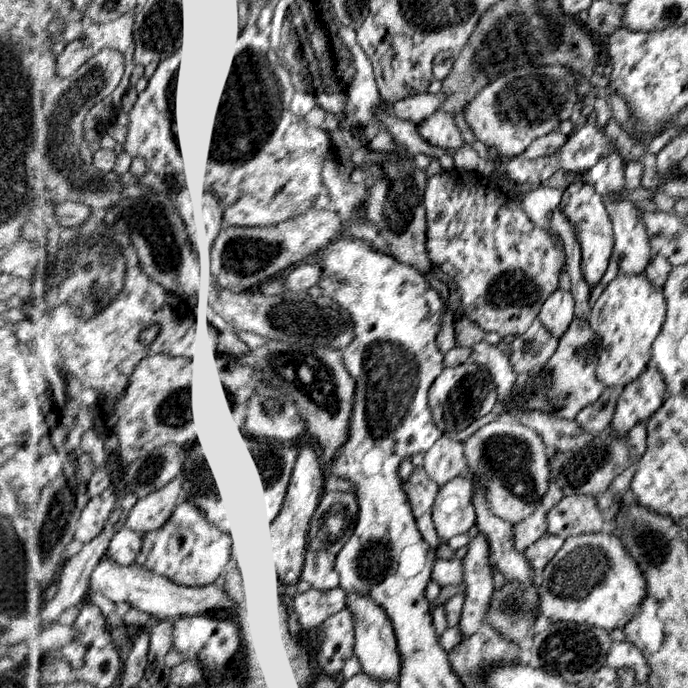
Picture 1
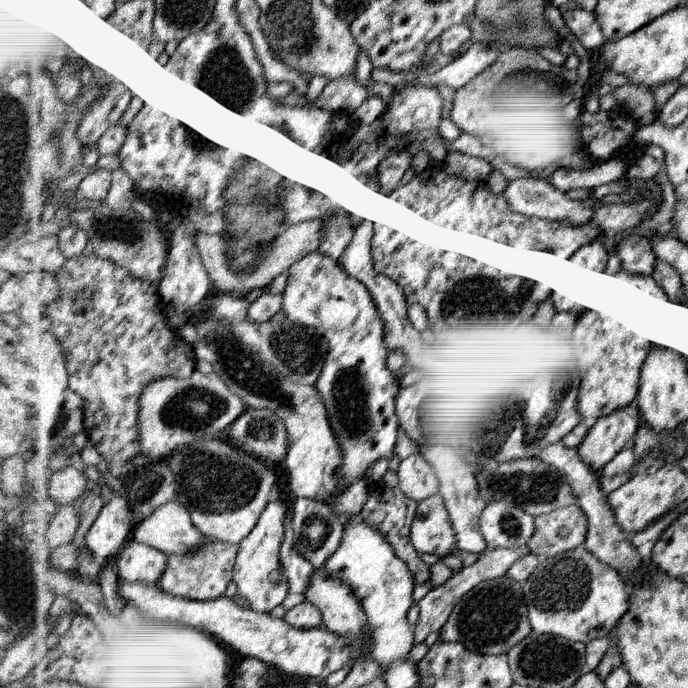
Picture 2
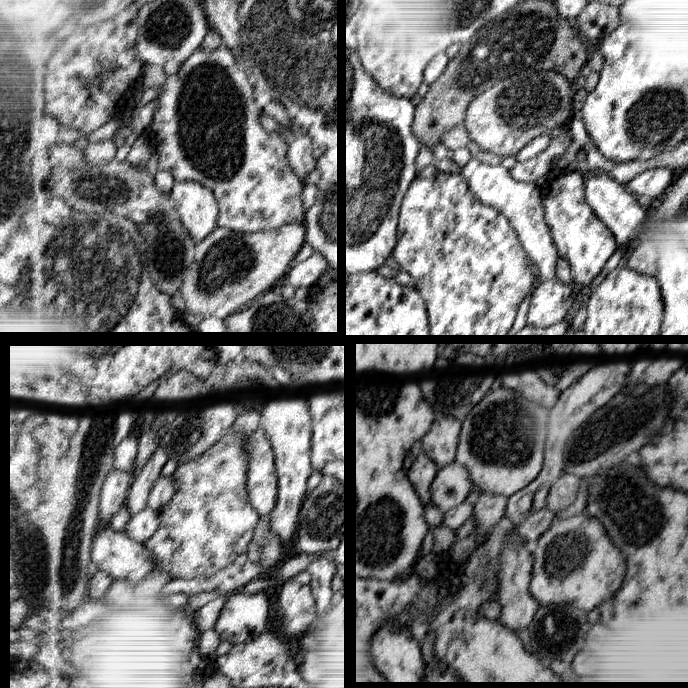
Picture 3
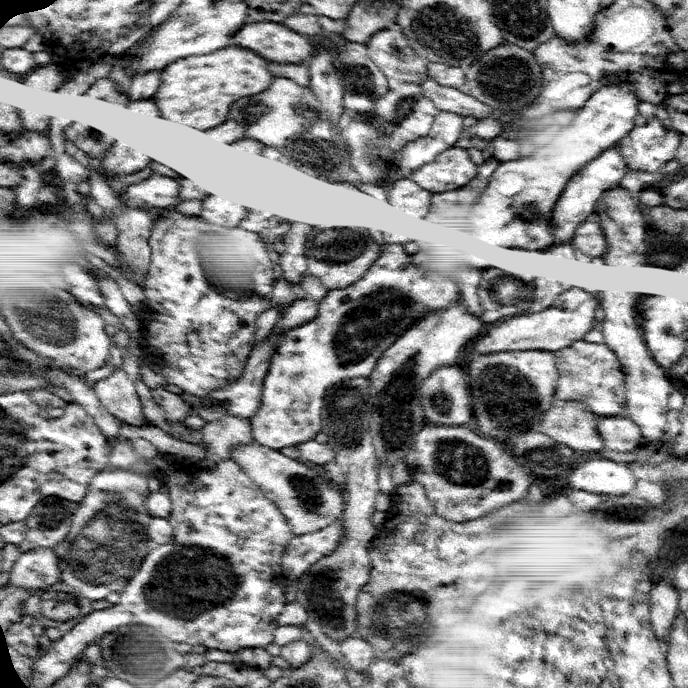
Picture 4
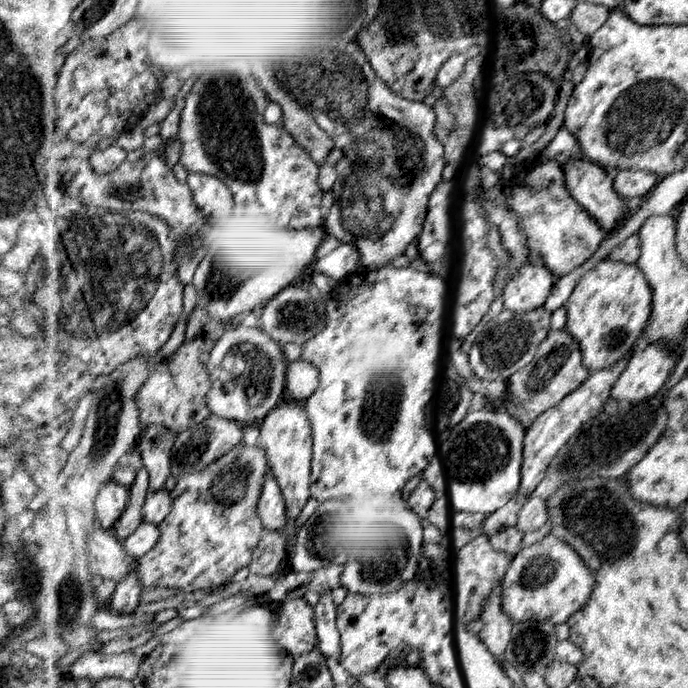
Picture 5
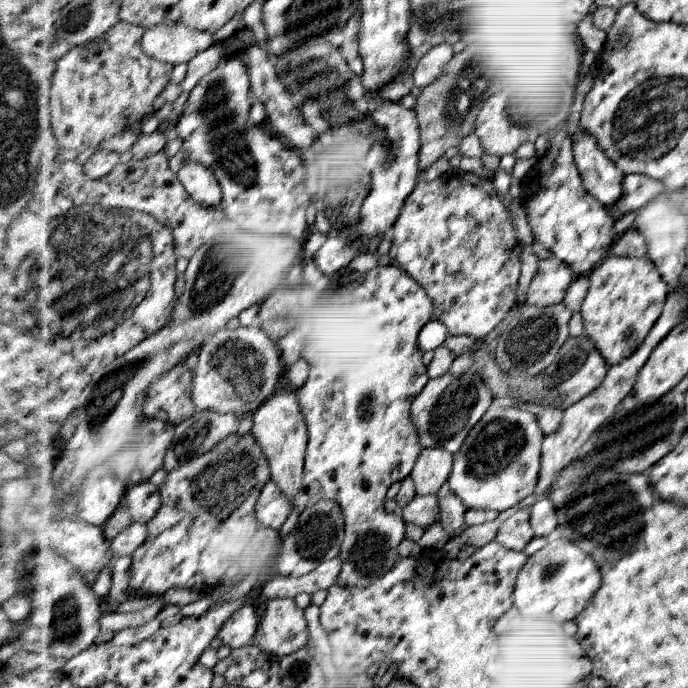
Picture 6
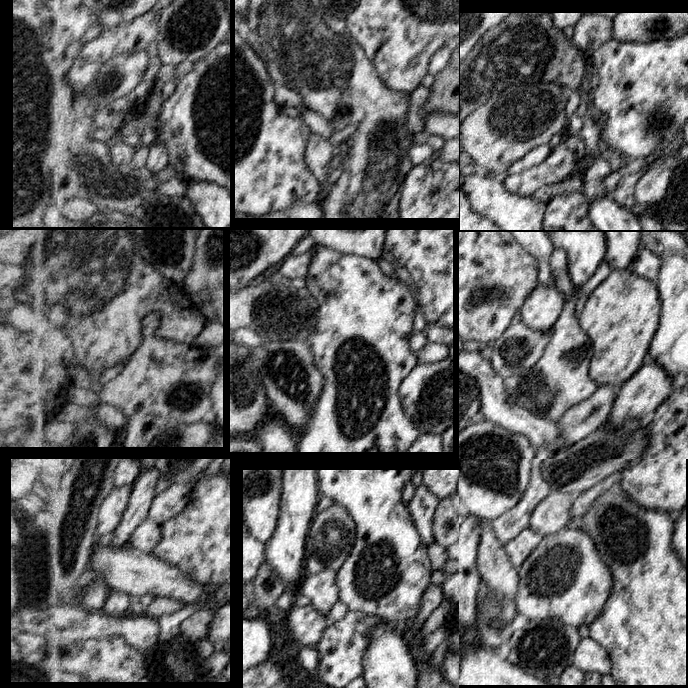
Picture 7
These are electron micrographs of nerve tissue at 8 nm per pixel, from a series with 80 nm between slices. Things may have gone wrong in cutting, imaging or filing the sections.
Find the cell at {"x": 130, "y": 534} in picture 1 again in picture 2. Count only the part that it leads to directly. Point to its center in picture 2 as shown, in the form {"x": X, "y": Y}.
{"x": 140, "y": 564}

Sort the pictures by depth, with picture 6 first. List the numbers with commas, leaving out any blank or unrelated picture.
6, 5, 3, 7, 1, 4, 2

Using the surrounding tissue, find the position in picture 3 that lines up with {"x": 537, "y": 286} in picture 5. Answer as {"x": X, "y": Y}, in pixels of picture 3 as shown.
{"x": 559, "y": 294}

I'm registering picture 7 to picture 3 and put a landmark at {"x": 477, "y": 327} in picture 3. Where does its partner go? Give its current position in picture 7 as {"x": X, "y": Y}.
{"x": 474, "y": 319}

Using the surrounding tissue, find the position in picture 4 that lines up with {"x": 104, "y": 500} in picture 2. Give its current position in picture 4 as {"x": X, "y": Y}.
{"x": 584, "y": 493}

